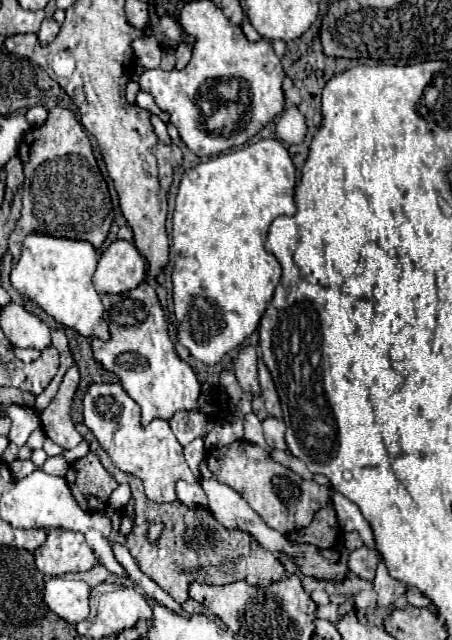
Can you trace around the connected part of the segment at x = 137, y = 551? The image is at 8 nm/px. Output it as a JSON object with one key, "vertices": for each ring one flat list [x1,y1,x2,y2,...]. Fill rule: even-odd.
{"vertices":[[132,497,132,509,128,509,128,517,134,519,130,533,126,535,126,547,130,555,136,559,140,571,156,581,176,603,184,603,188,599,188,585,192,581,208,583,208,585,226,585,238,579,248,581,250,585,270,585,280,581,286,571,274,553,264,549,250,533,240,529,228,529,216,521,210,509,200,507,200,521,194,509,184,507,184,503,152,503,152,509,136,507,136,499],[148,521,160,521,164,525,162,535,156,543,146,541]]}

